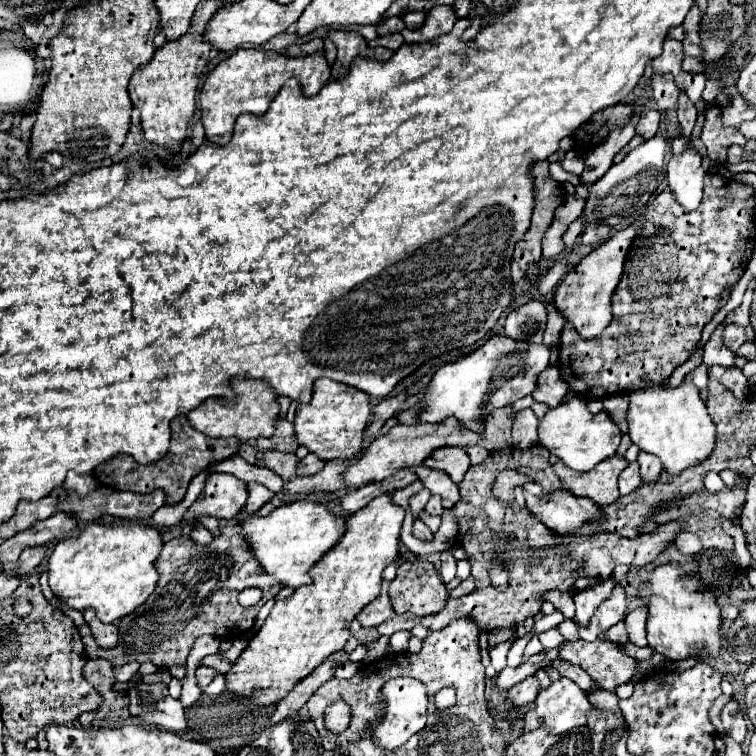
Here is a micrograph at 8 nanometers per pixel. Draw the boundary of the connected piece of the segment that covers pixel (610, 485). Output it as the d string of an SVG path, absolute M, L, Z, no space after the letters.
M611 456L609 460L603 460L601 464L597 464L597 468L589 472L573 472L561 462L557 462L553 470L563 480L569 492L573 492L575 496L587 496L597 506L607 506L619 498L617 476L625 466L627 466L625 458Z

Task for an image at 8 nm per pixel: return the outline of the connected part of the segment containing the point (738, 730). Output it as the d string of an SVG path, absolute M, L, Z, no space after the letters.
M729 700L721 712L721 720L723 720L723 728L727 732L727 736L731 736L735 742L743 742L747 736L747 722L745 722L745 714L739 708L739 704L735 700Z

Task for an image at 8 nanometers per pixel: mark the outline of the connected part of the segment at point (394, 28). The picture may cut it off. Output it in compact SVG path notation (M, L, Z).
M397 16L385 18L385 20L379 24L379 36L385 36L385 34L389 34L389 32L401 32L403 28L405 28L405 24L403 24L401 18L397 18Z

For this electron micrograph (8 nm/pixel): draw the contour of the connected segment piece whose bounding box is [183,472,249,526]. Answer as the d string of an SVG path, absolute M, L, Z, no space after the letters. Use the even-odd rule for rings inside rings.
M211 472L201 496L187 508L183 520L191 526L199 516L215 516L217 520L235 518L247 500L247 484L233 474Z

